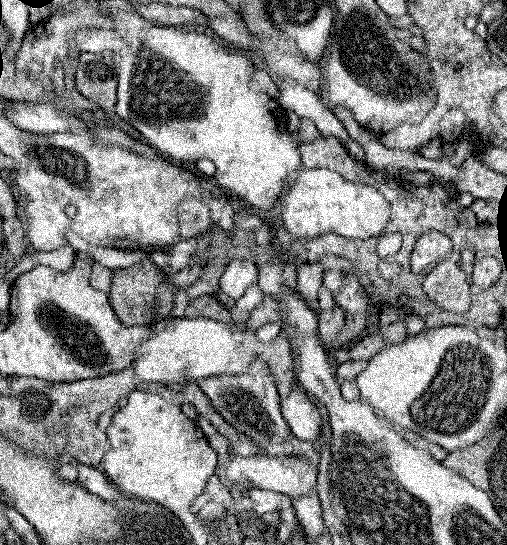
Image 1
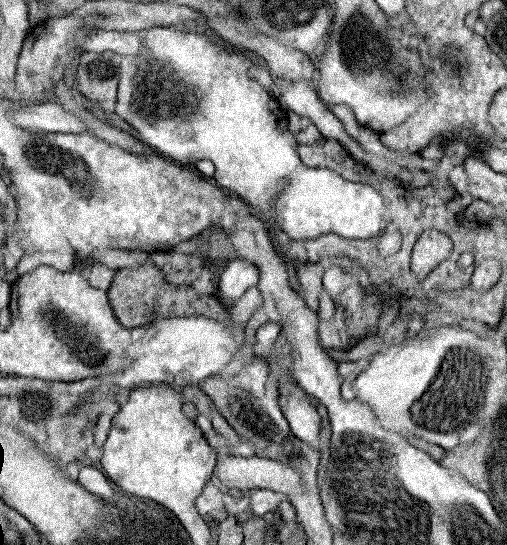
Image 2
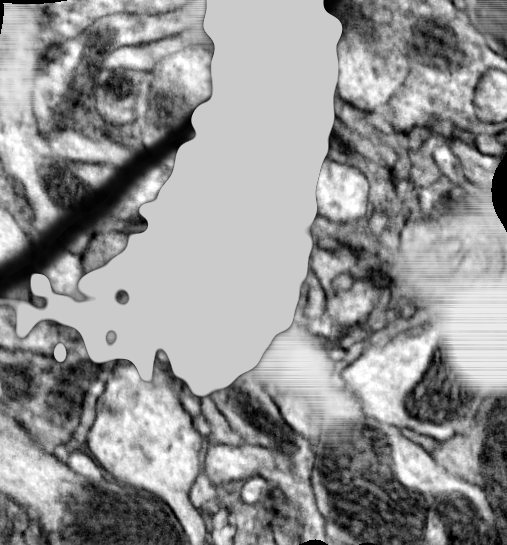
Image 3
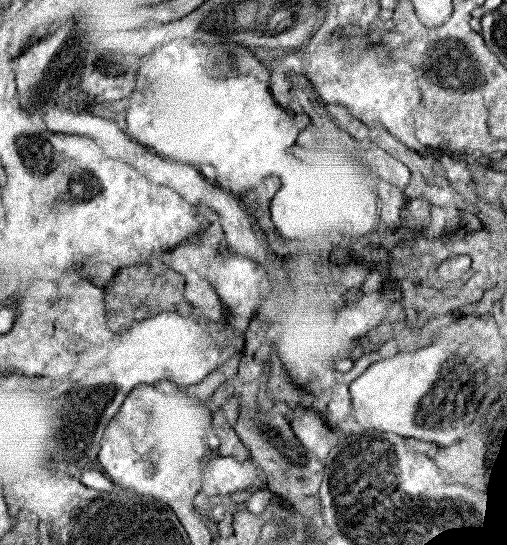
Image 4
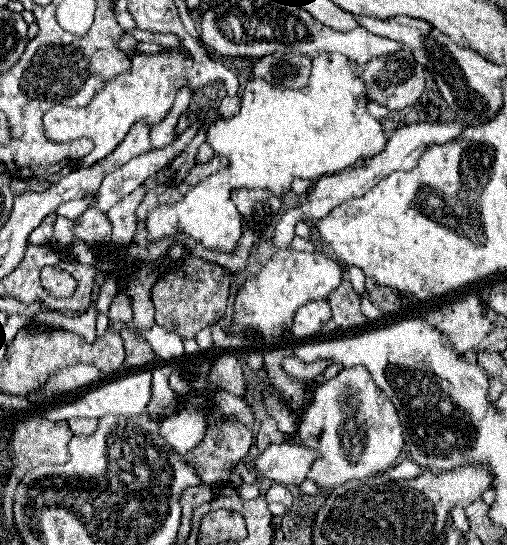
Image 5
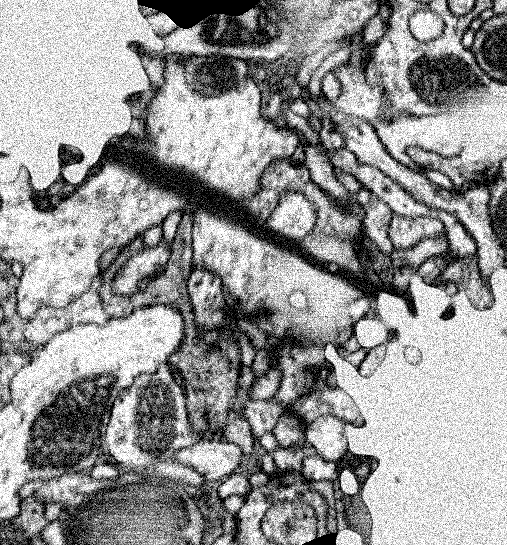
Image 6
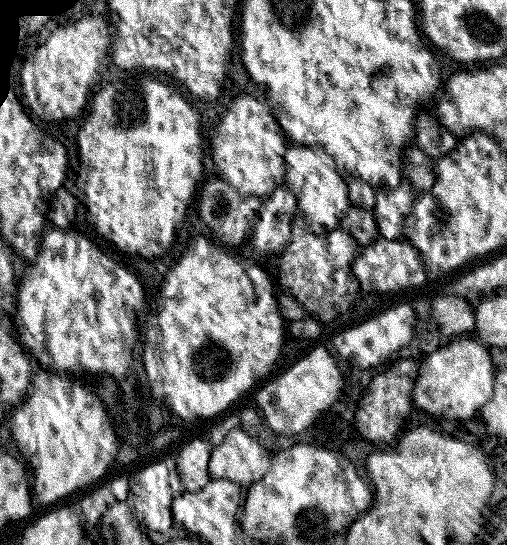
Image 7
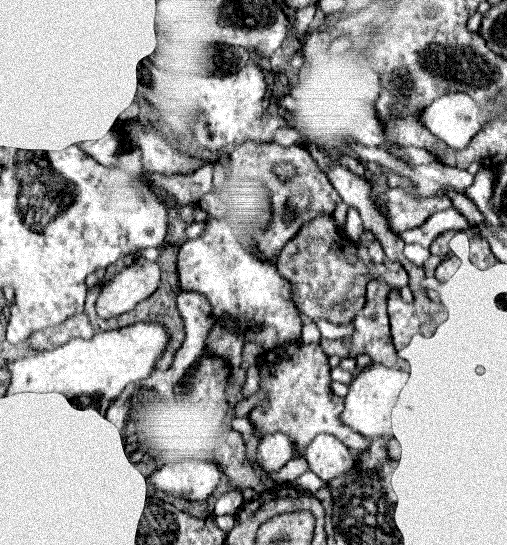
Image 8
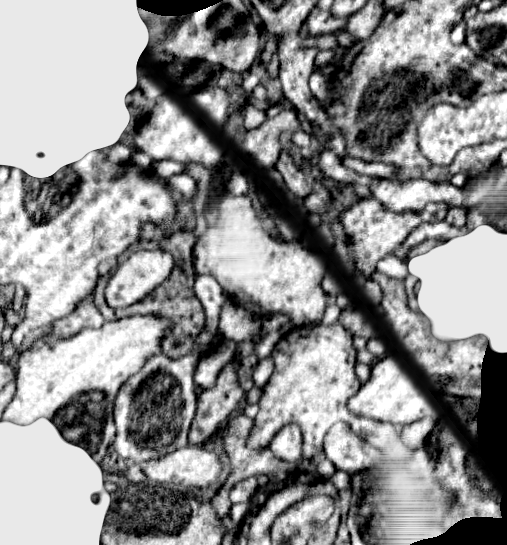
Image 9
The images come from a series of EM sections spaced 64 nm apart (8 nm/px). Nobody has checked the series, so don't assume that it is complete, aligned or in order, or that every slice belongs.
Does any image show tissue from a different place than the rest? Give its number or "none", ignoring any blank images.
7

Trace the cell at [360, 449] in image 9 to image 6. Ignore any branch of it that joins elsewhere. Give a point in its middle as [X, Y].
[329, 436]

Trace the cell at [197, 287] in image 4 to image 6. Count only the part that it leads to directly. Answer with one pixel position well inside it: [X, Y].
[210, 308]

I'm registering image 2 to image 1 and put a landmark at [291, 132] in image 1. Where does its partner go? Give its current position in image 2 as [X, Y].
[291, 132]

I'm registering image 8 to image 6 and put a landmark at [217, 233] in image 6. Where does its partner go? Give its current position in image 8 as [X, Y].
[203, 263]

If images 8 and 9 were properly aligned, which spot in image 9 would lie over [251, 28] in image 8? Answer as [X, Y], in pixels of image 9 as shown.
[231, 44]

